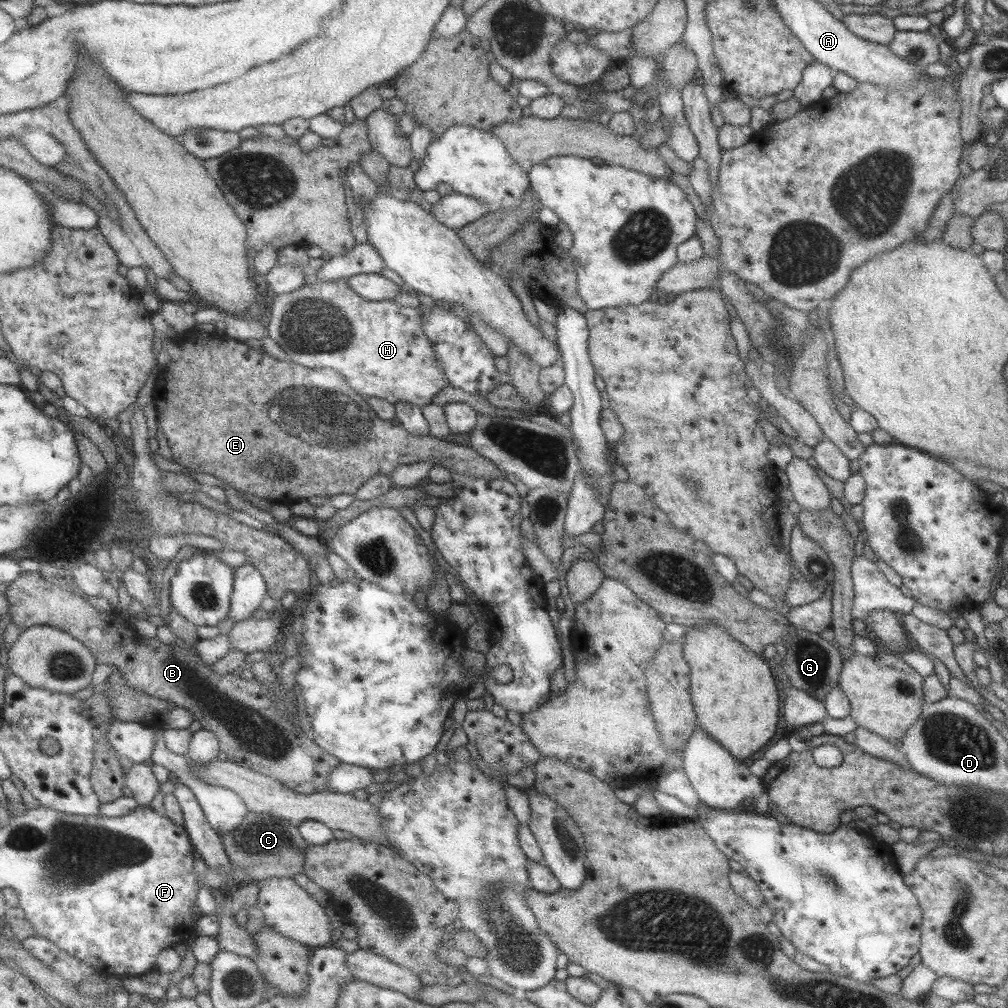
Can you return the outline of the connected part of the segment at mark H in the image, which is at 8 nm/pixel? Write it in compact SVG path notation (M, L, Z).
M345 278L332 282L316 279L297 290L276 294L267 308L269 318L263 323L267 324L268 336L291 362L312 369L335 370L345 378L352 390L364 398L377 396L391 404L405 400L421 407L429 404L431 397L447 386L445 373L435 359L432 343L421 329L417 308L399 306L390 300L365 300L347 285Z

